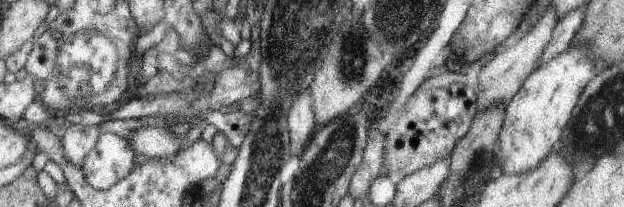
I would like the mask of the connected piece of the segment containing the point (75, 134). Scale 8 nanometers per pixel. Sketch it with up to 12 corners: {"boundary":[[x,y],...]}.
{"boundary":[[71,124],[65,157],[82,169],[101,135],[99,126]]}

